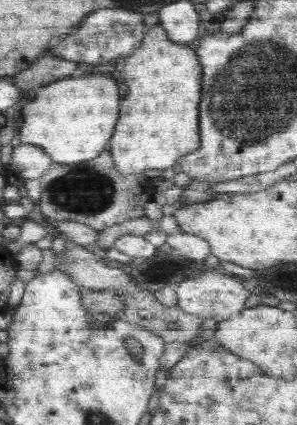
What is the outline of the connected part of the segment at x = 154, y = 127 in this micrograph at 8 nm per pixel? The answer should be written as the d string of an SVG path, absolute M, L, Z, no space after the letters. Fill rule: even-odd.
M159 24L150 29L140 47L128 56L120 74L128 91L120 101L120 119L117 119L113 136L106 147L120 174L174 168L179 158L200 147L201 77L202 66L194 50L186 44L172 43Z

